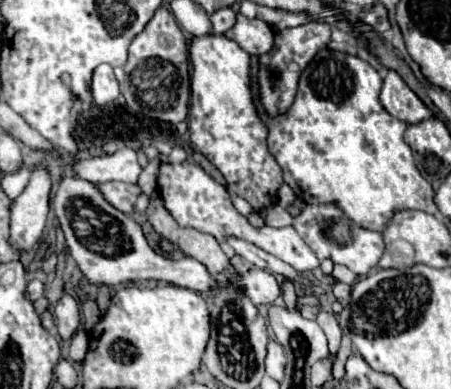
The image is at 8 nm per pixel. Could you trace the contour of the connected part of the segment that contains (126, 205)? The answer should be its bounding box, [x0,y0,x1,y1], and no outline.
[98,183,142,213]

